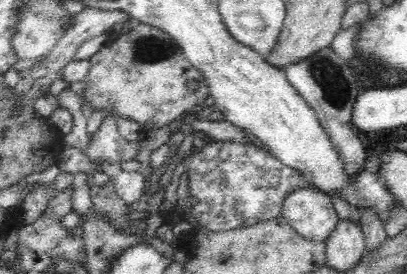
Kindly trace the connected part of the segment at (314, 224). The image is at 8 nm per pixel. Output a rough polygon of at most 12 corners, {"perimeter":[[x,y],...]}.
{"perimeter":[[284,195],[280,215],[306,239],[324,241],[339,222],[330,195]]}

